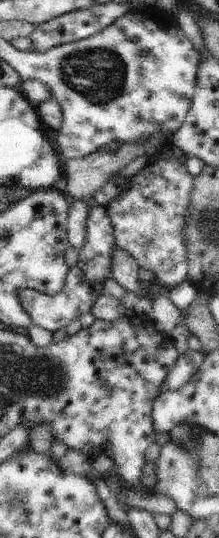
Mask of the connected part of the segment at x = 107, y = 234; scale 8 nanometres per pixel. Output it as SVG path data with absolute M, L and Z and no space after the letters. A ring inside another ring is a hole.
M91 202L86 218L86 242L79 250L78 262L68 270L64 288L54 296L33 289L22 289L18 292L20 304L31 317L31 325L40 326L53 334L92 310L94 302L107 292L104 288L106 280L112 277L112 250L117 247L114 240L112 224L105 207Z

